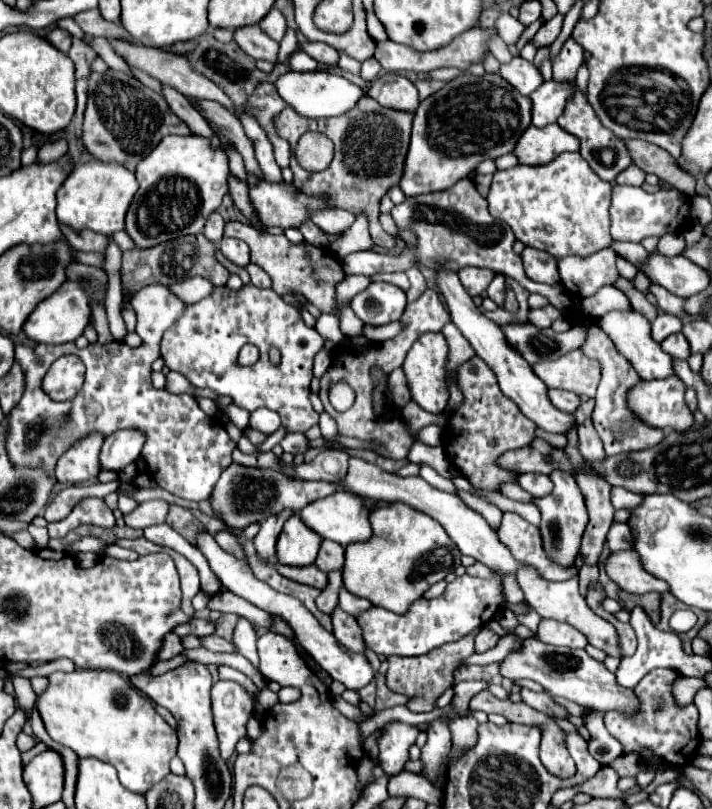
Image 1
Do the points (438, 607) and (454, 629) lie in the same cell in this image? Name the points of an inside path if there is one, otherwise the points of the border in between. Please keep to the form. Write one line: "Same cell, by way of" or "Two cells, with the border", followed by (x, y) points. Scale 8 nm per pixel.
Same cell, by way of (456, 611)

